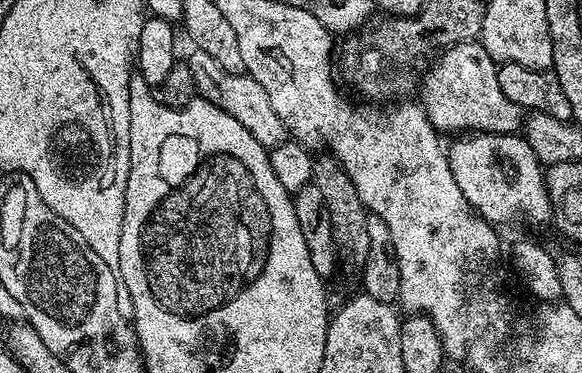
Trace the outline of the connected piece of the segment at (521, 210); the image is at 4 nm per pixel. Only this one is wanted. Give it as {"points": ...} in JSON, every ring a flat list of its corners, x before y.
{"points":[[469,133,467,137,460,136,456,143,451,147,447,147,448,163,450,164,450,172,454,172,454,180,458,184,458,188,462,188,462,196,468,198,472,209,476,211,480,217,485,218,490,223,501,224,500,222,512,222,515,218,530,218,534,222,548,222,552,216,552,201,548,195,548,183,546,181,545,167,540,165,540,161,534,156,534,148,530,148,530,144,519,133,514,134,477,134]]}

